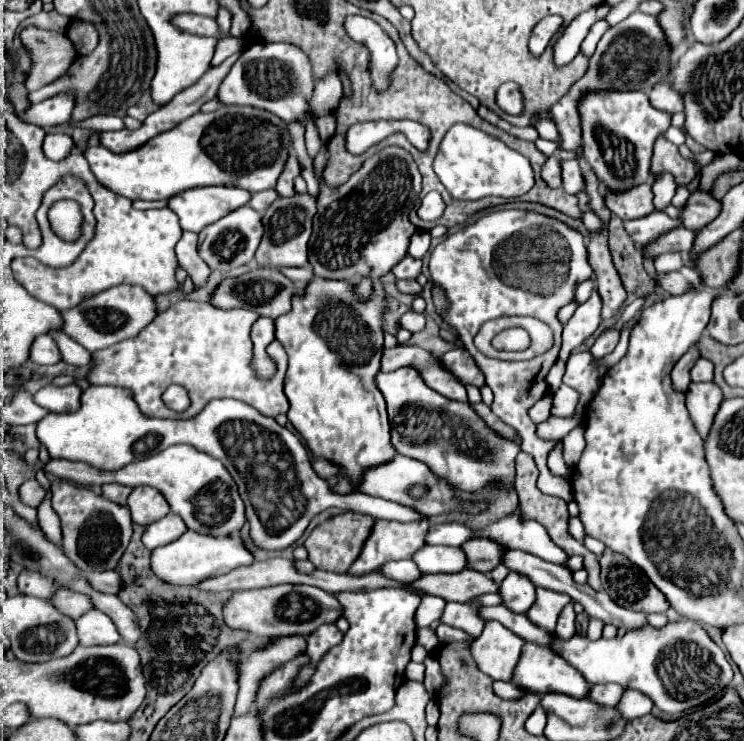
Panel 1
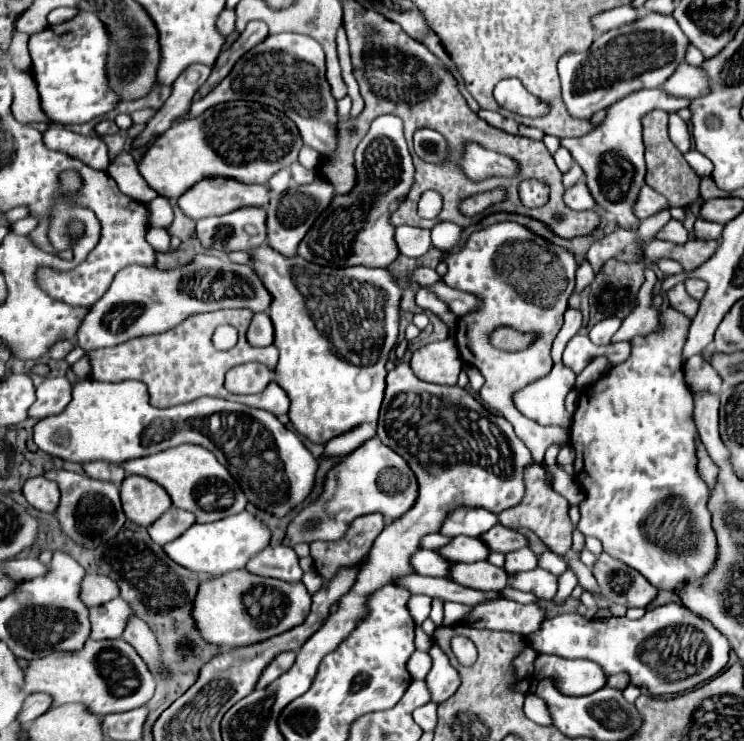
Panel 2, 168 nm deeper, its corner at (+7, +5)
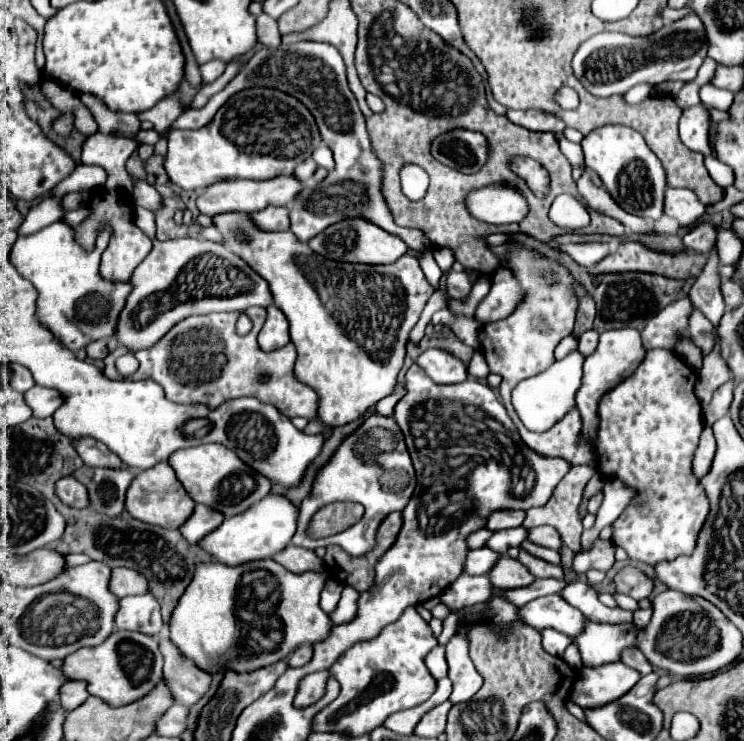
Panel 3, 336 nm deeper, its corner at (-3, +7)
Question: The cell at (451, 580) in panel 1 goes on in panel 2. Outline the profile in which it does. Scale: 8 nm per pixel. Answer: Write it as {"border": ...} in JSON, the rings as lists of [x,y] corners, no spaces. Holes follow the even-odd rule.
{"border":[[[488,561],[456,563],[452,567],[450,579],[480,591],[502,591],[508,585],[508,573],[502,567],[494,567]]]}

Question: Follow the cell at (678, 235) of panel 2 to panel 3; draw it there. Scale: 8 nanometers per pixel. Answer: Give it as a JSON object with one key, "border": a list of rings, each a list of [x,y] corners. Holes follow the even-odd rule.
{"border":[[[696,223],[682,237],[682,243],[688,249],[694,249],[694,251],[700,251],[700,253],[708,253],[716,243],[716,231],[712,229],[710,223]]]}

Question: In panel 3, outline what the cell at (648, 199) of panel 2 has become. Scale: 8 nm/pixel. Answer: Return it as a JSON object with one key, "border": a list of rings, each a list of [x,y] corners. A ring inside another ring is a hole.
{"border":[[[668,187],[664,193],[664,213],[668,217],[674,217],[680,221],[682,227],[694,225],[702,215],[706,207],[696,199],[696,195],[690,189],[672,189]]]}

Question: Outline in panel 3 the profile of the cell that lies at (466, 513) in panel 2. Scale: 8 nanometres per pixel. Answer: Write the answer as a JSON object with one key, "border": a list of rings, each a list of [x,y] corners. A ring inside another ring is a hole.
{"border":[[[508,509],[492,511],[486,519],[486,529],[500,531],[500,529],[508,529],[508,527],[520,527],[522,517],[524,517],[524,511],[508,511]]]}

